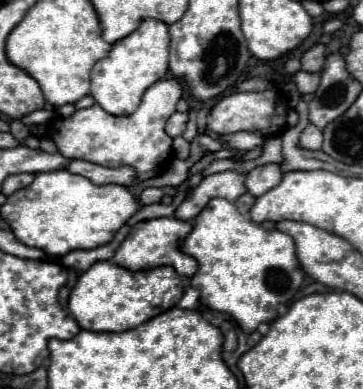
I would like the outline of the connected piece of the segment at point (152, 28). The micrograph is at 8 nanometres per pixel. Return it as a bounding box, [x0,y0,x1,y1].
[91,19,169,115]

